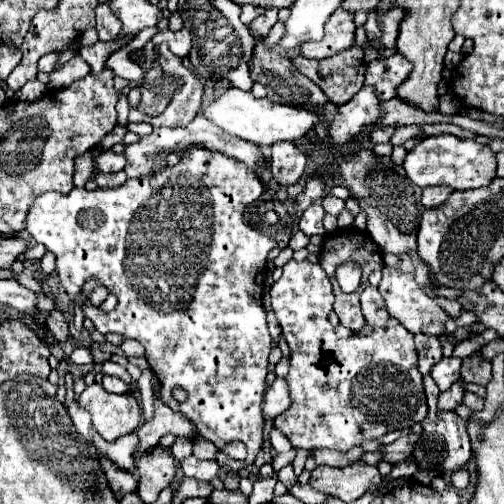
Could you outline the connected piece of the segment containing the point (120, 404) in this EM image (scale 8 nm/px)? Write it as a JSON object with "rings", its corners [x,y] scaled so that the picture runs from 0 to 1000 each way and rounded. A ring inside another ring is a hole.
{"rings":[[[190,758],[155,786],[155,802],[179,817],[187,853],[210,877],[226,877],[246,861],[270,857],[282,837],[282,813],[266,786],[218,782]]]}

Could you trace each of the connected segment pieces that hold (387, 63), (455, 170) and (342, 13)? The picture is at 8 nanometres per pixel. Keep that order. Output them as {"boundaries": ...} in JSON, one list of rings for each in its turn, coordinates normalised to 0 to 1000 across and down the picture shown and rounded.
{"boundaries":[[[[782,107],[774,115],[738,119],[726,127],[726,163],[742,171],[754,198],[774,198],[786,190],[790,167],[798,167],[817,143],[817,127],[798,111]]],[[[873,266],[841,274],[821,302],[810,302],[802,313],[802,337],[810,353],[833,373],[845,369],[897,369],[901,377],[933,377],[968,369],[984,349],[980,302],[964,286],[940,278],[917,278],[897,266]]],[[[671,16],[647,44],[643,75],[635,83],[599,87],[595,103],[607,115],[651,115],[694,91],[702,91],[702,28]]]]}

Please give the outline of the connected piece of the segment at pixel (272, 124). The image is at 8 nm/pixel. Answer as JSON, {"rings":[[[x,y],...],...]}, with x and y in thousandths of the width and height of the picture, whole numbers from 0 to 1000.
{"rings":[[[452,175],[437,194],[429,194],[417,210],[401,218],[401,230],[440,254],[444,262],[472,270],[488,282],[504,282],[512,290],[536,290],[548,282],[583,282],[599,274],[623,246],[631,242],[631,230],[603,214],[583,214],[571,206],[548,206],[532,194],[504,194],[500,183],[484,183],[472,175]]]}

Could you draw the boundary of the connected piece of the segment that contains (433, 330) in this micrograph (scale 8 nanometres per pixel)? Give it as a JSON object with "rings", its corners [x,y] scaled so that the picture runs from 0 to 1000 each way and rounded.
{"rings":[[[813,500],[794,508],[794,524],[786,532],[762,528],[758,536],[758,560],[750,567],[758,591],[766,595],[766,611],[774,627],[782,627],[810,659],[817,663],[857,663],[857,667],[881,667],[885,663],[885,619],[877,619],[873,603],[865,603],[861,591],[845,583],[845,575],[833,571],[833,563],[821,556],[821,516],[813,512]]]}

